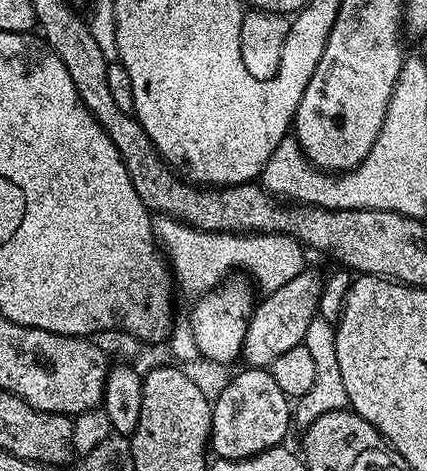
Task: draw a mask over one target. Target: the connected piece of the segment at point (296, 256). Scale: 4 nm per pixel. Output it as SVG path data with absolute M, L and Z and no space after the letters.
M158 215L153 220L153 235L167 257L176 287L180 291L182 288L187 295L193 296L192 298L200 298L206 292L213 291L222 280L230 275L229 268L242 268L243 271L250 272L250 274L245 274L248 274L252 283L265 294L279 289L279 286L286 285L291 278L295 278L297 274L306 271L307 268L307 264L305 264L306 249L298 240L283 232L204 232L189 224L184 224L181 220L175 220L171 216Z

